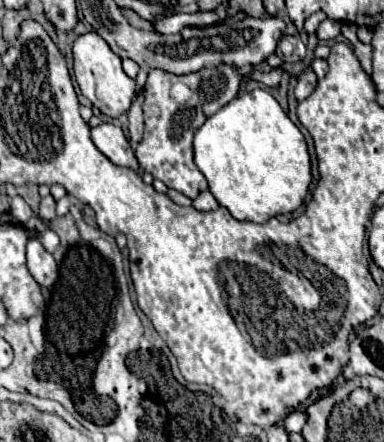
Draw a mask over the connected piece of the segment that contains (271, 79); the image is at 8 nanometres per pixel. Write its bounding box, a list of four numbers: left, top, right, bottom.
[253,68,282,87]

